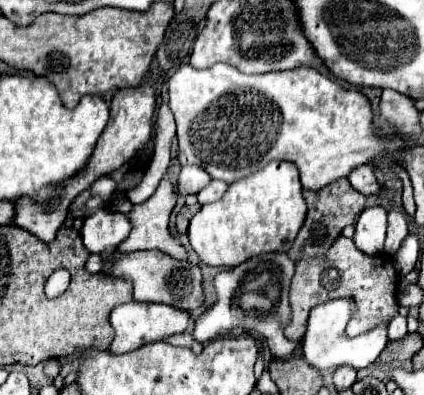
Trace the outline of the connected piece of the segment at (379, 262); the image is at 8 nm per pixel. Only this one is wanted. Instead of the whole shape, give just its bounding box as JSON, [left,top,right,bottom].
[286,236,398,342]

